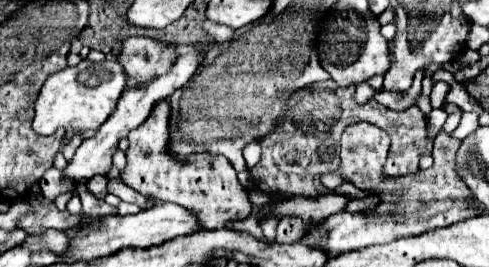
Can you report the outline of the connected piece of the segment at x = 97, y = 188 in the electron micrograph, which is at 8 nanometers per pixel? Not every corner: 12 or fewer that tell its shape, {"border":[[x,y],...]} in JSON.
{"border":[[107,176],[87,182],[89,192],[97,198],[107,196]]}

